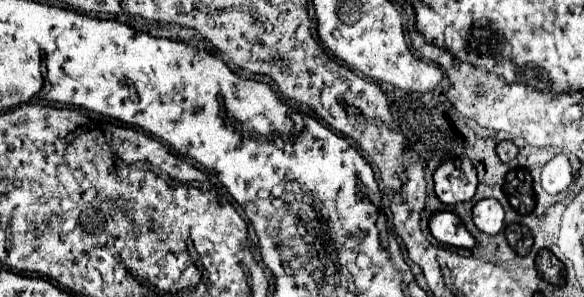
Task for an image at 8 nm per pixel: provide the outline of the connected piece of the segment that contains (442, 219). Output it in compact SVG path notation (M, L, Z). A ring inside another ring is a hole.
M433 212L429 218L429 230L435 240L457 246L457 248L473 248L475 238L467 232L463 222L453 212Z

